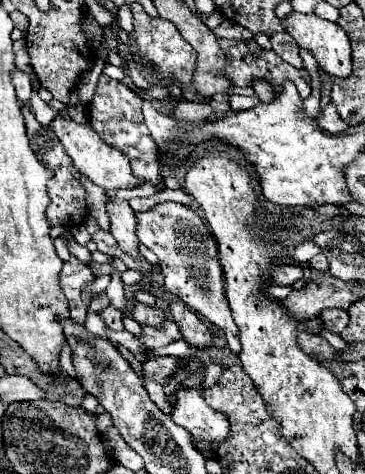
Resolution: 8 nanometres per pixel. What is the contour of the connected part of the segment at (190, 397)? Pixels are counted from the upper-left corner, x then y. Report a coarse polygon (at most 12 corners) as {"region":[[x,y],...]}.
{"region":[[176,389],[176,425],[194,441],[222,443],[228,419],[202,389]]}

